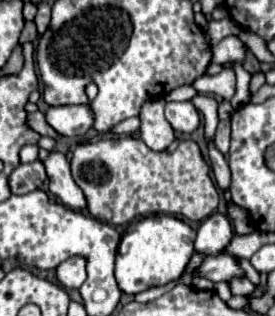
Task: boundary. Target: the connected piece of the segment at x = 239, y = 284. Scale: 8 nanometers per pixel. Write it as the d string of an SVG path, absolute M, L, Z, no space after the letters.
M232 278L232 280L228 280L228 286L234 296L254 294L254 284L248 278Z

